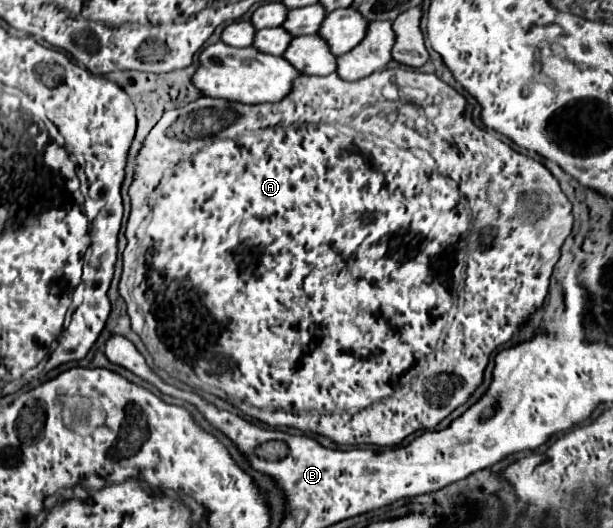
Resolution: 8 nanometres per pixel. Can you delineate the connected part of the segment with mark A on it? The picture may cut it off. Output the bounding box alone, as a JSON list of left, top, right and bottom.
[120,67,574,447]

